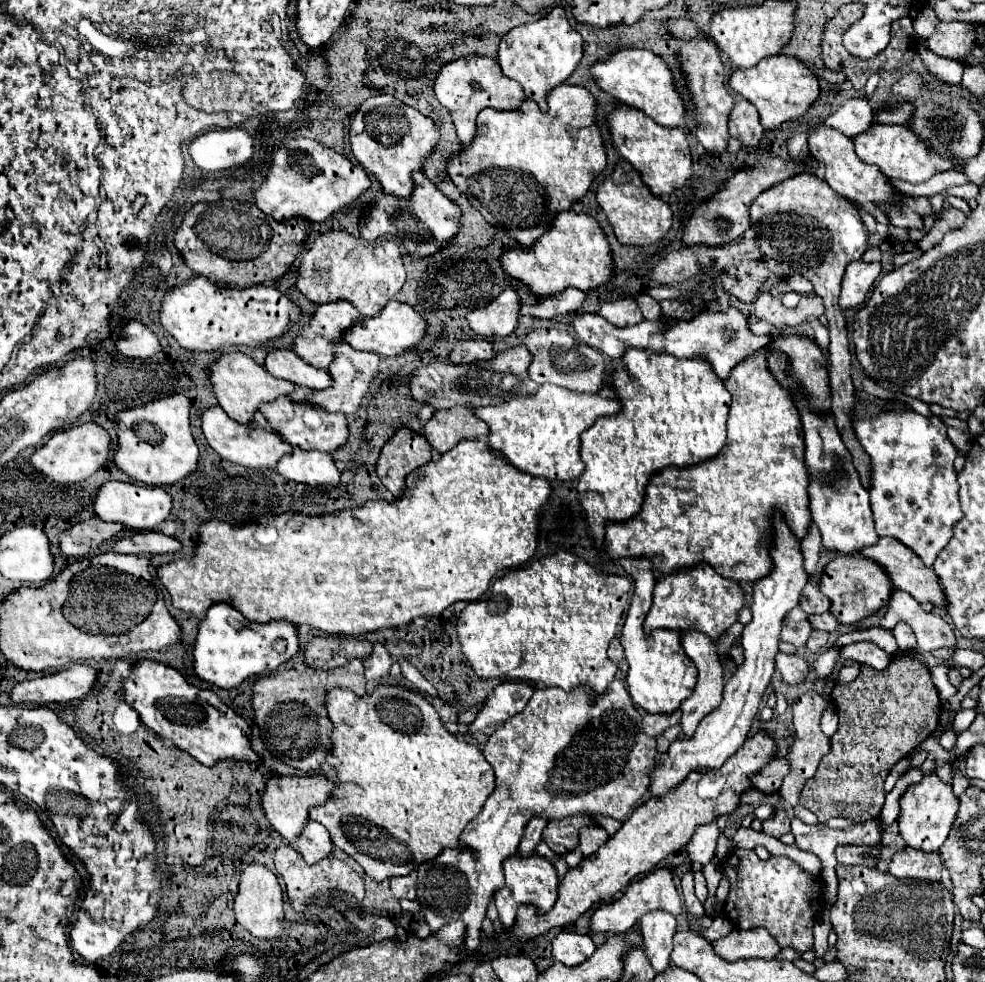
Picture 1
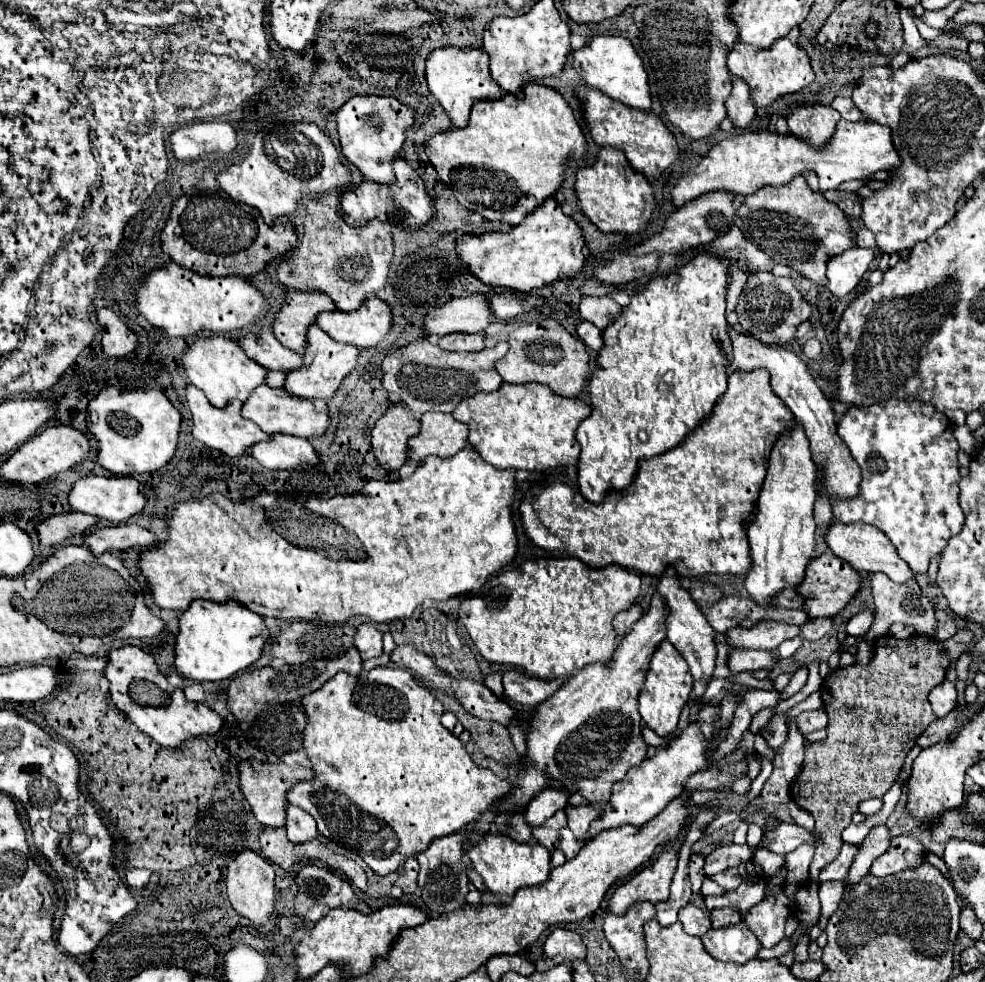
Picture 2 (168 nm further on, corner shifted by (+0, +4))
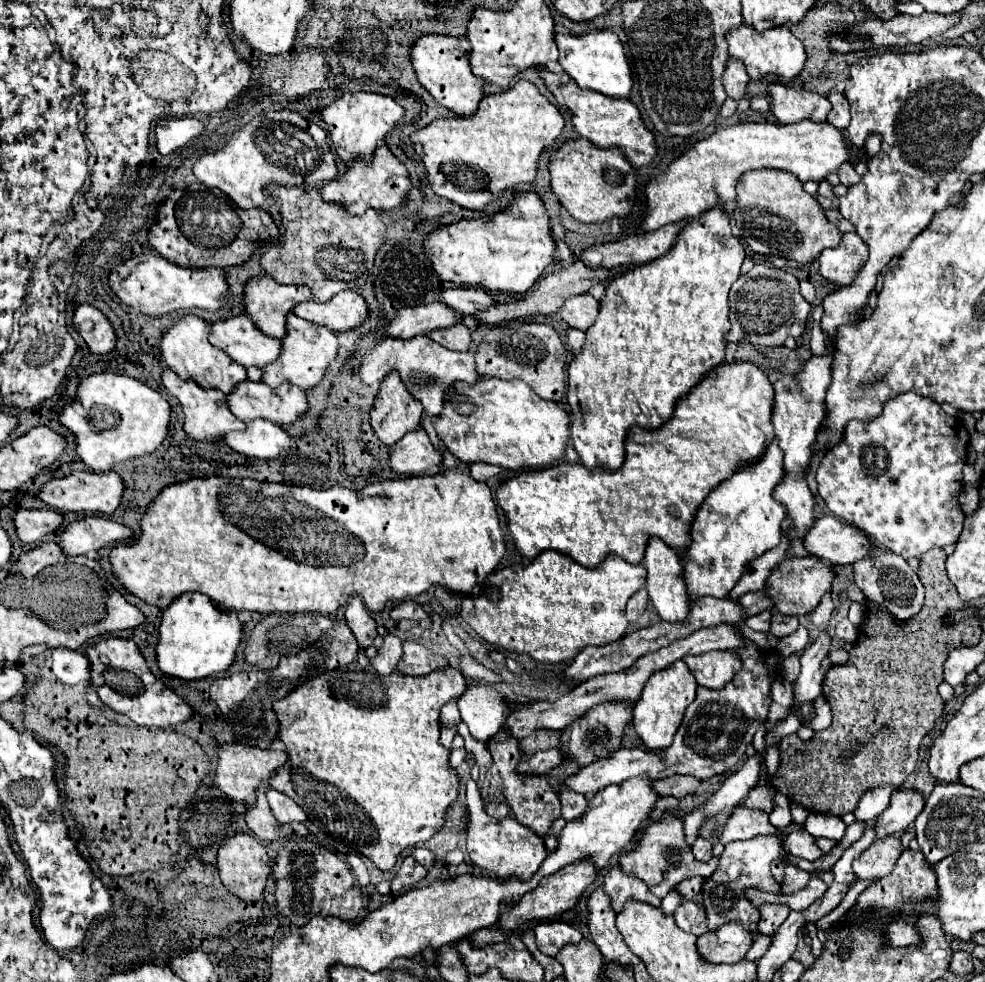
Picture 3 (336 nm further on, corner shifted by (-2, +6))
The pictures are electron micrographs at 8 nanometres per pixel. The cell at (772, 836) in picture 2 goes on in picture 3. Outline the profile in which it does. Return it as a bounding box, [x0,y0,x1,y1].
[703,834,785,932]

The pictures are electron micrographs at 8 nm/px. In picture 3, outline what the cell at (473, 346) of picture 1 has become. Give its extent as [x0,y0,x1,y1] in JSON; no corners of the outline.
[429,322,473,350]

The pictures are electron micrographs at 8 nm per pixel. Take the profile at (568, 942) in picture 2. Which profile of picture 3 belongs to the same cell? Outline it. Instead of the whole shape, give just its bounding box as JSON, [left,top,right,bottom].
[535,922,583,956]

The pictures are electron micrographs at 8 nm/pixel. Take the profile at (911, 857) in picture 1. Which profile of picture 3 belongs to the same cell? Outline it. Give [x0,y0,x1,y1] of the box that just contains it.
[853,836,903,880]

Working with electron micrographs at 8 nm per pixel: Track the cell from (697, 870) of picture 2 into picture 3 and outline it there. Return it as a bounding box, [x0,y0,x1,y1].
[691,838,713,862]

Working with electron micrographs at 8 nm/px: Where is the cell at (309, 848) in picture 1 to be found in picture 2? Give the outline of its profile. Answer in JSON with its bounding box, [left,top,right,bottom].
[285,804,317,844]

